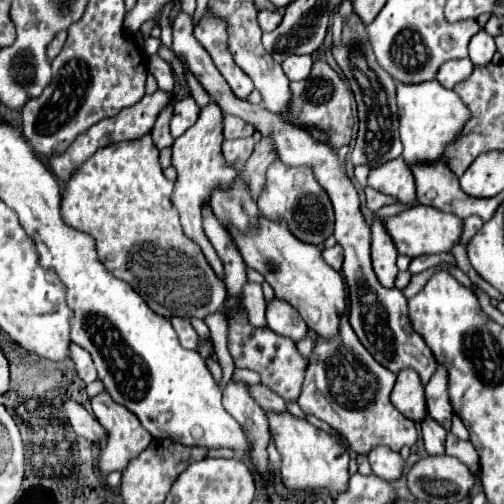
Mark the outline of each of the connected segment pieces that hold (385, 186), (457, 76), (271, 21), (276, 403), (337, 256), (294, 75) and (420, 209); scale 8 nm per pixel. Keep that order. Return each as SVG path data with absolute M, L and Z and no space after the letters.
M401 157L373 167L369 171L367 183L369 183L369 187L373 187L377 191L395 197L397 203L401 203L401 205L415 205L417 203L415 177Z
M453 59L449 63L443 63L443 67L437 73L437 81L445 89L453 89L457 83L467 79L471 75L471 71L473 71L471 59Z
M259 11L261 31L273 31L279 23L281 23L281 15L277 11Z
M257 383L257 385L247 385L247 389L251 391L251 397L265 409L273 409L273 411L283 411L285 409L285 399L277 397L275 393L271 393L269 387L265 387L263 383Z
M335 245L333 249L323 249L321 255L323 255L327 265L331 265L335 271L341 271L341 263L343 263L343 249L341 249L341 245Z
M291 55L281 63L281 67L289 81L303 81L311 73L313 59L311 55Z
M421 203L393 215L393 217L383 219L383 225L387 227L387 233L391 235L397 251L401 255L409 255L409 257L417 257L417 255L425 255L425 253L449 253L451 247L455 243L459 243L461 223L463 221L459 217L455 217L451 213L443 213L443 211L427 207L427 205L421 205Z

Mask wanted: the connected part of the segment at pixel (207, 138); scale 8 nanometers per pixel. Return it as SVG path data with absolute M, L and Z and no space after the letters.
M211 101L207 107L201 109L199 119L193 127L189 127L181 137L175 139L173 143L173 167L177 169L177 181L175 181L175 193L173 193L173 203L181 215L181 225L183 231L189 239L193 239L207 263L213 267L217 277L223 281L223 261L219 259L217 251L213 249L211 241L207 239L203 231L203 205L211 201L211 195L215 189L231 189L233 181L237 179L237 171L227 165L223 153L221 153L221 143L223 143L223 113L215 101Z

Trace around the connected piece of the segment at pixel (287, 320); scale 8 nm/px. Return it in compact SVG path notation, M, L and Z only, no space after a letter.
M273 299L267 305L267 325L271 331L289 337L293 343L299 343L307 335L307 325L299 317L299 313L285 301Z

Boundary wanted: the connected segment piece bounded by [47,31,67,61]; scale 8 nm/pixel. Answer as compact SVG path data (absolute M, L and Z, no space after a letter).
M59 31L59 35L55 35L55 39L49 43L49 47L47 47L47 57L49 57L49 61L53 61L53 59L59 55L65 39L67 39L67 31Z

